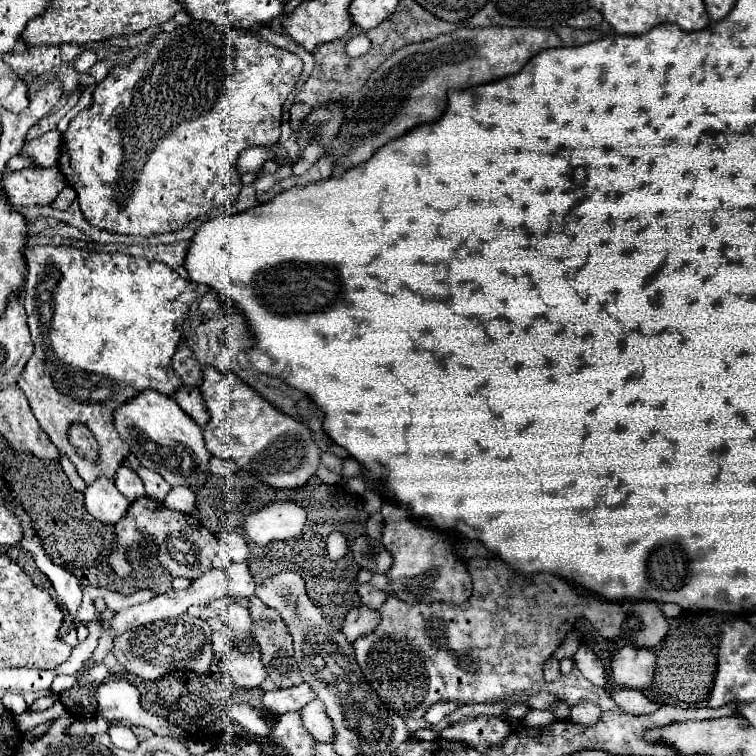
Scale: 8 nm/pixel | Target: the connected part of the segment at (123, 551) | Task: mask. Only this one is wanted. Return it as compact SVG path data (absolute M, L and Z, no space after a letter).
M142 497L130 505L130 509L122 517L120 525L116 525L116 545L108 557L108 565L120 577L130 577L134 573L132 563L128 559L130 549L134 545L144 547L144 545L152 543L158 563L172 577L184 577L184 579L194 581L212 569L212 557L218 553L218 539L208 529L202 533L202 529L204 527L194 517L172 511L172 509L164 507L160 501Z

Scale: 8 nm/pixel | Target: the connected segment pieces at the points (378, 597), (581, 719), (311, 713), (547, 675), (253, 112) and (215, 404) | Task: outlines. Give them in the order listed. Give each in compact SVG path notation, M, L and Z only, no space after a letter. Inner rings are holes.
M362 585L358 595L360 595L362 605L368 605L370 609L380 609L380 605L386 599L386 593L382 589L374 589L372 585Z
M578 703L571 711L571 721L584 727L596 725L601 717L601 709L592 703ZM597 707L597 710L596 710Z
M310 701L302 711L300 717L304 721L304 727L310 735L314 735L320 743L334 743L336 731L332 731L332 723L328 721L328 715L324 713L324 705L320 701Z
M550 657L550 659L544 663L544 681L546 681L546 683L554 683L558 677L560 677L558 661Z
M190 21L188 25L176 27L174 31L160 31L158 35L152 37L148 43L148 49L134 57L130 63L122 63L110 69L110 73L96 85L94 89L94 99L92 105L82 109L68 125L58 159L58 169L64 173L68 185L76 191L80 209L84 213L84 219L98 229L110 231L110 233L122 233L122 235L162 235L162 233L172 233L178 229L184 229L188 223L192 223L198 217L208 215L212 209L230 205L236 201L240 193L240 175L236 171L236 159L240 151L252 145L276 145L280 137L280 113L286 97L294 89L296 81L300 79L302 73L302 61L298 55L286 51L286 49L276 49L274 45L268 45L266 41L260 41L254 33L248 31L230 31L216 27L208 21Z
M206 367L200 385L200 393L210 413L208 425L204 425L206 449L220 459L230 459L242 471L256 471L254 475L272 489L300 489L316 475L320 465L320 451L314 445L308 427L296 419L280 413L256 391L244 385L234 373L220 373L214 367ZM272 445L272 455L264 453Z

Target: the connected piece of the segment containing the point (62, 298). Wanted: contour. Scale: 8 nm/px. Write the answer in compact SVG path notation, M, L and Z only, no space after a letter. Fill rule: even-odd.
M34 245L28 247L28 251L30 255L24 255L28 271L22 301L34 341L34 355L22 371L18 387L24 391L42 431L54 441L60 453L72 461L86 485L96 481L96 477L114 479L116 469L128 455L128 447L112 427L112 411L142 389L156 389L164 395L178 389L180 381L172 371L172 355L182 337L184 313L188 311L190 301L204 295L208 287L184 281L164 263L122 253L96 253L64 245ZM74 421L82 421L100 443L98 463L92 465L74 455L66 435L68 425Z

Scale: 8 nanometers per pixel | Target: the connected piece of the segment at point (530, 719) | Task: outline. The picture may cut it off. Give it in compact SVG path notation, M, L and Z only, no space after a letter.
M532 709L528 715L523 718L523 723L527 727L546 727L555 721L555 717L548 710Z

